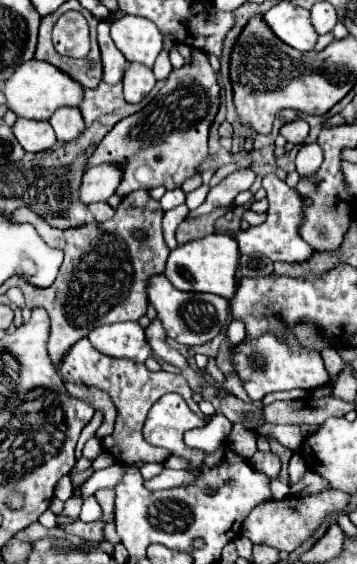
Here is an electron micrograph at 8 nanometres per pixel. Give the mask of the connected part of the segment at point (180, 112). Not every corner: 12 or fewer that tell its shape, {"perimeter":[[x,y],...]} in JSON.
{"perimeter":[[207,56],[169,74],[117,122],[89,166],[117,162],[133,190],[197,174],[221,106]]}

